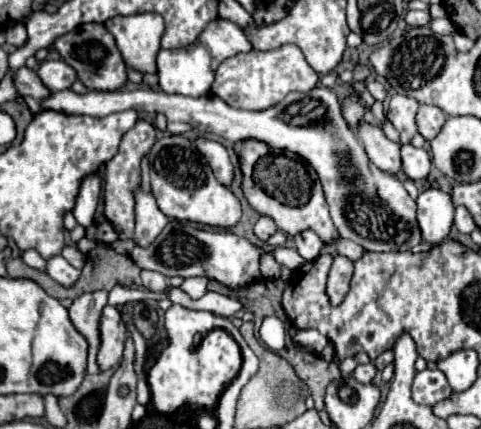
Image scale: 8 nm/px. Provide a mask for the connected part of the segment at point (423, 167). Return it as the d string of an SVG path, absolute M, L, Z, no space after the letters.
M412 144L402 146L402 170L410 180L424 180L430 172L430 156L424 148L414 148Z

